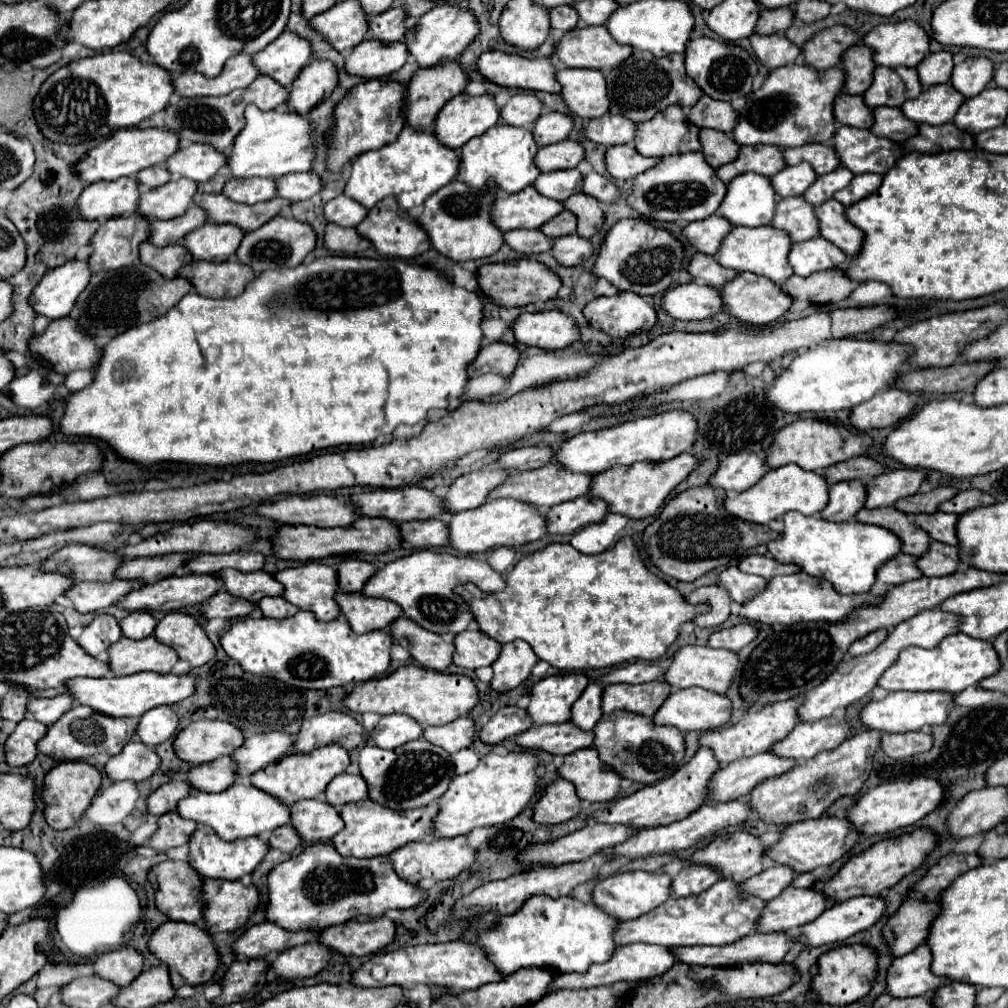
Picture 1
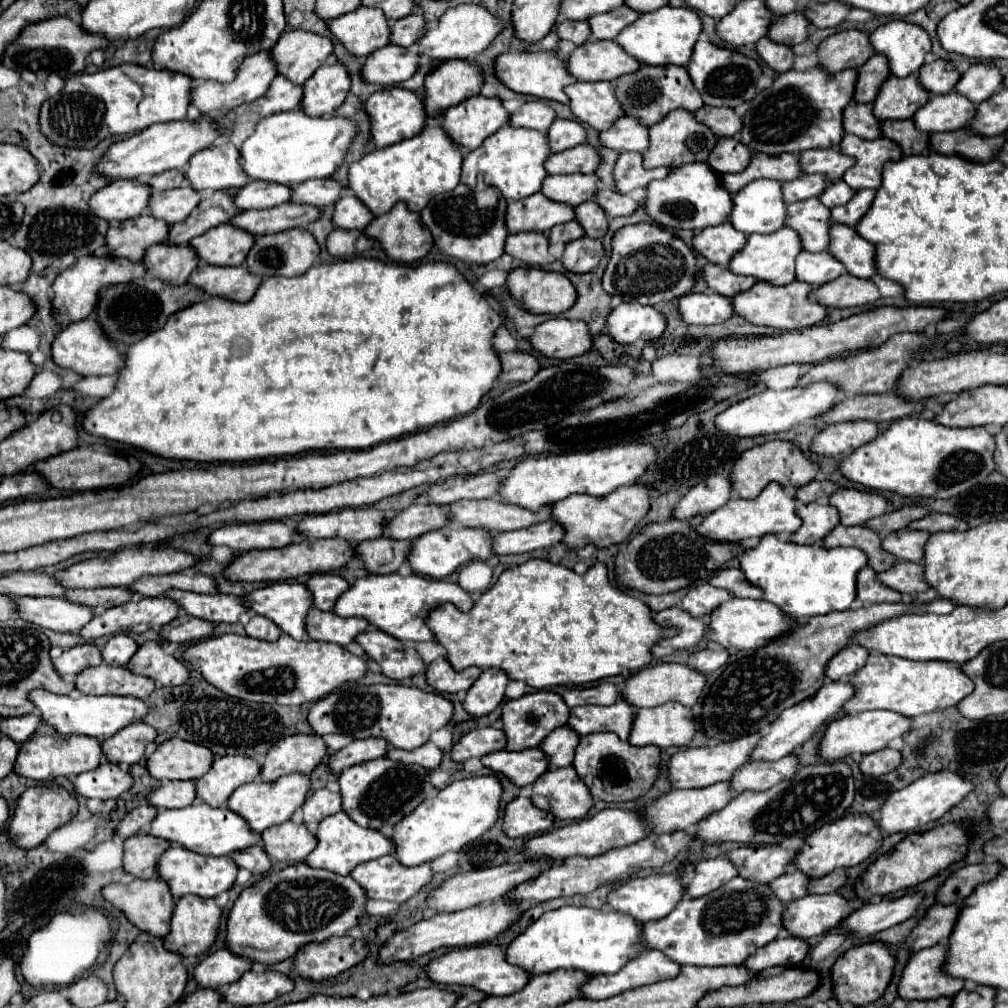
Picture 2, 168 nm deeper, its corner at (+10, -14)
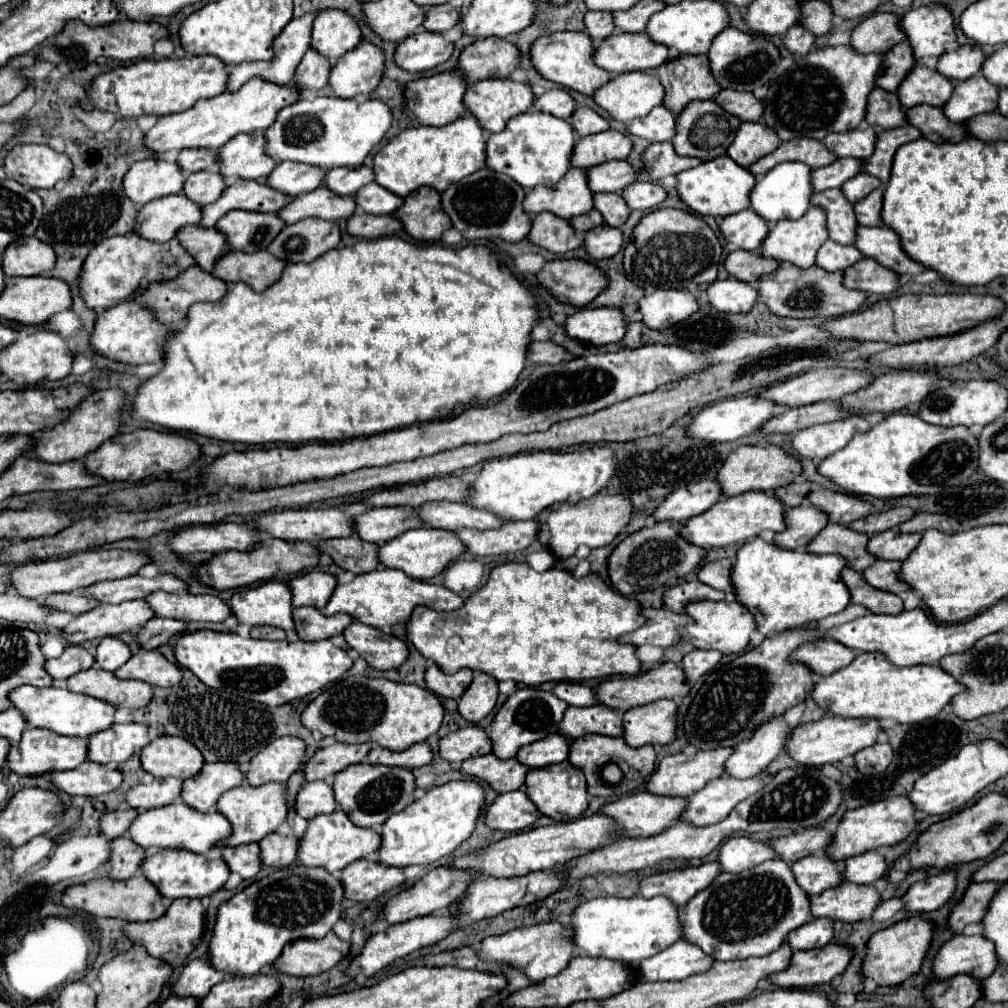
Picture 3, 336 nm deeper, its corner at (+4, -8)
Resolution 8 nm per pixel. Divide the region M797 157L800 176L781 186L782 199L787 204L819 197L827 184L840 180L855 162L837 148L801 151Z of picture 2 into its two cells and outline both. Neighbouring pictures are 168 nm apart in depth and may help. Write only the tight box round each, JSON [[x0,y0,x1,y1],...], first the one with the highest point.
[[797,148,854,184],[781,174,827,204]]

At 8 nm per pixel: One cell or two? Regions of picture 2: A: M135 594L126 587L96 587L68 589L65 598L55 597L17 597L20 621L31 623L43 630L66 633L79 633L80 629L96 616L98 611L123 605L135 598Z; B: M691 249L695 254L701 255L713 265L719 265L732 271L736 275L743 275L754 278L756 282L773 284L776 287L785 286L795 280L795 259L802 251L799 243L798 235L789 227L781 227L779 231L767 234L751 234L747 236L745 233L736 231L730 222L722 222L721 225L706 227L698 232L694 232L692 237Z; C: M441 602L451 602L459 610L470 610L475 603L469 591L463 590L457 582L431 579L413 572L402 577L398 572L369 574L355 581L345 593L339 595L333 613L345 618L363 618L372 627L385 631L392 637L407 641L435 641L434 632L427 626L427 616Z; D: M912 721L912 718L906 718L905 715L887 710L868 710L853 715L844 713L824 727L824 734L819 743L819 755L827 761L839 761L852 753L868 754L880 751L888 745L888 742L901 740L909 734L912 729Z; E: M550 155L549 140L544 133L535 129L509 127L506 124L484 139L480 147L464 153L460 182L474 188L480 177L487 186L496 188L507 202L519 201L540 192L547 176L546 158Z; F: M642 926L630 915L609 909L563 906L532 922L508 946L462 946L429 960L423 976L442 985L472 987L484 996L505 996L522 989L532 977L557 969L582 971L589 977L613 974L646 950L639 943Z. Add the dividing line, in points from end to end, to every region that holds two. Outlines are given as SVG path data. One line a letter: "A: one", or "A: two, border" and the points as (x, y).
A: two, border (64, 598), (81, 604), (98, 610)
B: two, border (747, 236), (741, 249), (737, 250), (729, 259), (727, 267)
C: one
D: one
E: one
F: two, border (505, 946), (503, 952), (505, 959), (531, 977)

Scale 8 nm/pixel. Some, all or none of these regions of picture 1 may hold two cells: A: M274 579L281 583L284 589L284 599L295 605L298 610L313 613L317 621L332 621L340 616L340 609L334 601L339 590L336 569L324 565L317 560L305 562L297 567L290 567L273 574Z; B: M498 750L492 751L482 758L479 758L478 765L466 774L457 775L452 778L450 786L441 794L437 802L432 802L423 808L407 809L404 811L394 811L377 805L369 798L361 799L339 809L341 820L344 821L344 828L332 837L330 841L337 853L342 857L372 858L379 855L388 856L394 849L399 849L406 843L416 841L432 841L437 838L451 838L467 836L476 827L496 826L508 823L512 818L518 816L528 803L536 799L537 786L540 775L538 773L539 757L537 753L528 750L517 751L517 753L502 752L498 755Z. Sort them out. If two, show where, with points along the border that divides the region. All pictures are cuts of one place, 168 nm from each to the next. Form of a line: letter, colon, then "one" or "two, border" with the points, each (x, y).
A: one
B: two, border (437, 802), (436, 814), (432, 818), (432, 831), (436, 836)

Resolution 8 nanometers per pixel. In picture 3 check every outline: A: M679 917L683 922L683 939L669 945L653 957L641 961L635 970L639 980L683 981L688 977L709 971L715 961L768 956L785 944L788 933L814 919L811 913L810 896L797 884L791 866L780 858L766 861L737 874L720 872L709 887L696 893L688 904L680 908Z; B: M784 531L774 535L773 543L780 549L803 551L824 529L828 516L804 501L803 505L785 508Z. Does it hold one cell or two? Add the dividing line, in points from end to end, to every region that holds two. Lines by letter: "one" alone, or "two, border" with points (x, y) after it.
A: two, border (682, 939), (696, 944), (717, 960)
B: one

